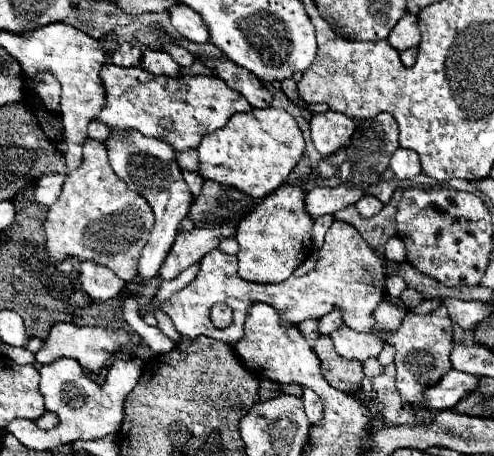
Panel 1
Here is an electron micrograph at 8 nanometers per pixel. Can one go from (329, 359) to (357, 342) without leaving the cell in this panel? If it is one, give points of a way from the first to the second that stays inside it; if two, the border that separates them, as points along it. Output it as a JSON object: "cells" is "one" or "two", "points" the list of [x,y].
{"cells":"two","points":[[330,336],[330,339],[332,339],[333,341],[335,350],[339,353],[340,357],[343,357],[344,359],[359,361],[362,364]]}

